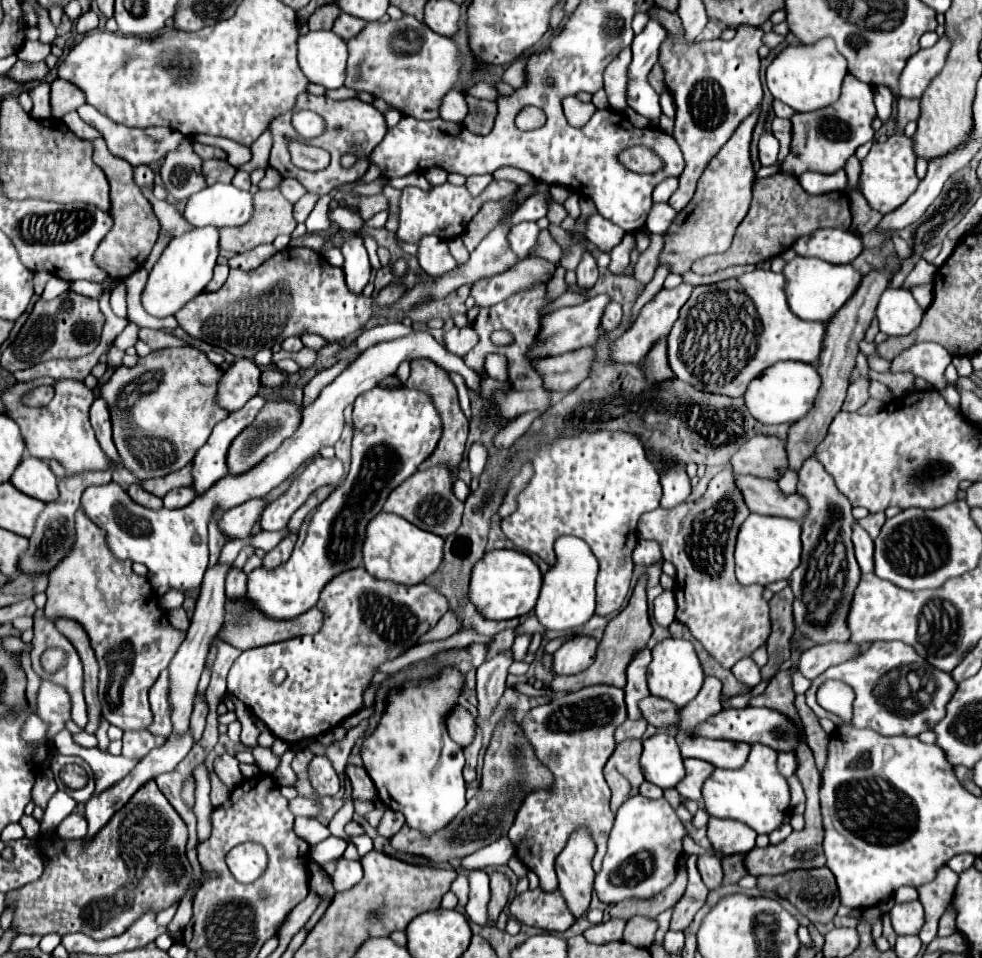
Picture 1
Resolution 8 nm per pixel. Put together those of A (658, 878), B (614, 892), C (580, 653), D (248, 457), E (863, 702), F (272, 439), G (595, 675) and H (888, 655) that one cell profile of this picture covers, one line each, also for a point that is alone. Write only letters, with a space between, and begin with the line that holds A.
A B
C
D F
E H
G

